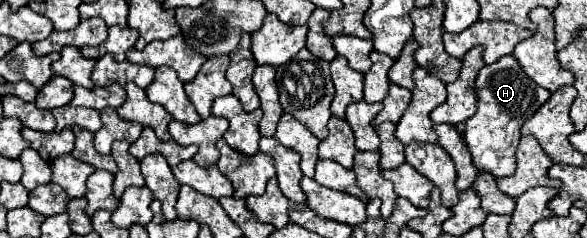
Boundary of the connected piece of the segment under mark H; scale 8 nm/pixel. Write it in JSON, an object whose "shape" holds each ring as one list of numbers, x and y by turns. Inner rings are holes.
{"shape":[[513,55,501,57,493,65,485,65,477,75,477,113,465,123,465,143,471,151,473,165,493,177,507,177,515,173,515,149,519,145,519,129,547,99,549,91,533,83,519,67]]}

